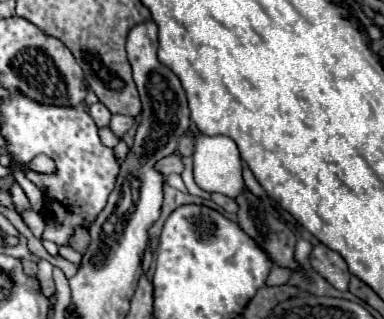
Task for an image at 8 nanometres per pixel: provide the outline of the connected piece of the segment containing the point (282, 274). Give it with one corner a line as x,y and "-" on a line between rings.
274,268
274,270
272,270
272,274
270,274
270,278
268,278
268,284
270,284
270,286
280,286
280,284
286,284
286,282
290,280
292,272
294,272
294,270

